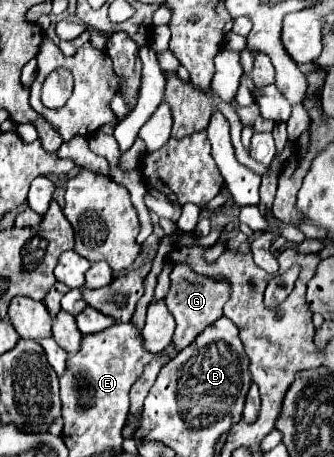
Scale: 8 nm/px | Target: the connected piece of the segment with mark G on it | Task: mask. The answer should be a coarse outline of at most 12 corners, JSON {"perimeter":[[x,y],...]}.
{"perimeter":[[175,265],[165,305],[179,353],[223,315],[229,285]]}

